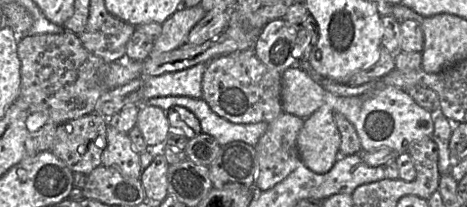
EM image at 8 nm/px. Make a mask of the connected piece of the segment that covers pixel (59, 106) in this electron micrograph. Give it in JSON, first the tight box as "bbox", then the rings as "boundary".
{"bbox":[18,32,111,125],"boundary":[[[72,32],[22,37],[18,56],[21,61],[19,100],[46,107],[57,125],[94,113],[98,99],[107,91],[103,87],[103,75],[111,63],[86,50],[79,36]]]}

